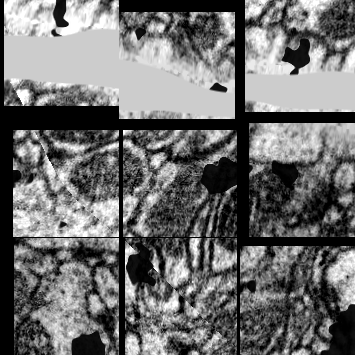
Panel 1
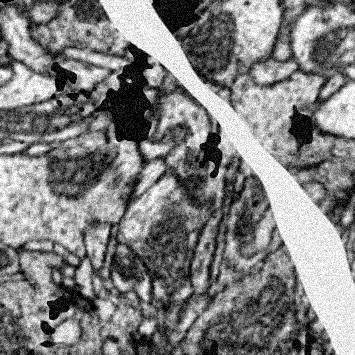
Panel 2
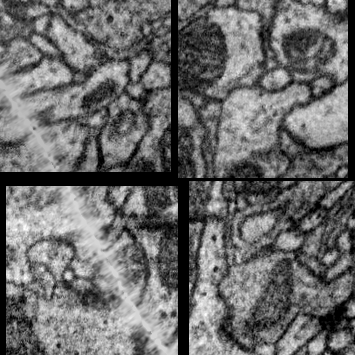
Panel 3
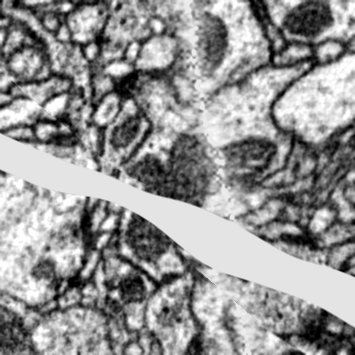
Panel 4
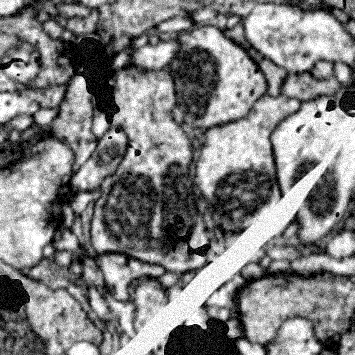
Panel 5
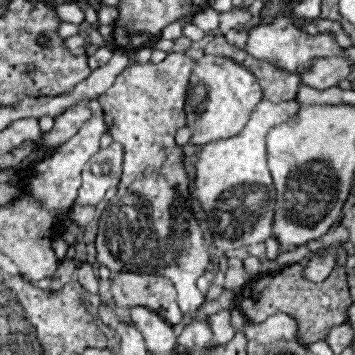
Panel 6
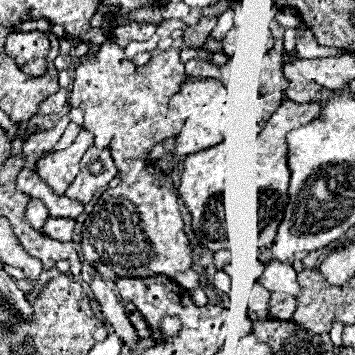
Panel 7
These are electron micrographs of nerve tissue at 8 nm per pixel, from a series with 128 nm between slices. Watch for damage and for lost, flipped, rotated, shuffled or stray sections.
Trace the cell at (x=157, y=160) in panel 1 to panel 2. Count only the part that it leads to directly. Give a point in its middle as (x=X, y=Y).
(x=148, y=176)

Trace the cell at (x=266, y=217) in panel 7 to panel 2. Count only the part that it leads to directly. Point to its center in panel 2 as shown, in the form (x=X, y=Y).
(x=264, y=133)

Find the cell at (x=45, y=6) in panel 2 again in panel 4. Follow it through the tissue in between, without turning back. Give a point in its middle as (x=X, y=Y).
(x=87, y=21)

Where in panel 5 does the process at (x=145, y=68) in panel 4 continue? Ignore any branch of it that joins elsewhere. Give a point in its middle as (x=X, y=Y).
(x=152, y=58)

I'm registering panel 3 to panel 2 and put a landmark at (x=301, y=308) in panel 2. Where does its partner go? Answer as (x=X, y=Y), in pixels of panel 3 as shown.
(x=312, y=291)

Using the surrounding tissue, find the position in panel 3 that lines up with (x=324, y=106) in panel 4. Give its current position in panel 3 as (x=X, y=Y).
(x=315, y=137)

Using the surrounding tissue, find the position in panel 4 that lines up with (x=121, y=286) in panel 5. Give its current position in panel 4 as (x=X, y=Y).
(x=135, y=315)

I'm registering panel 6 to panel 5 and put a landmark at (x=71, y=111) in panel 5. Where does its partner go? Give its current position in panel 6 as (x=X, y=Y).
(x=78, y=118)

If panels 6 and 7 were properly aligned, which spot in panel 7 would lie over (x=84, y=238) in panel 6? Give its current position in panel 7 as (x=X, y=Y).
(x=76, y=235)

